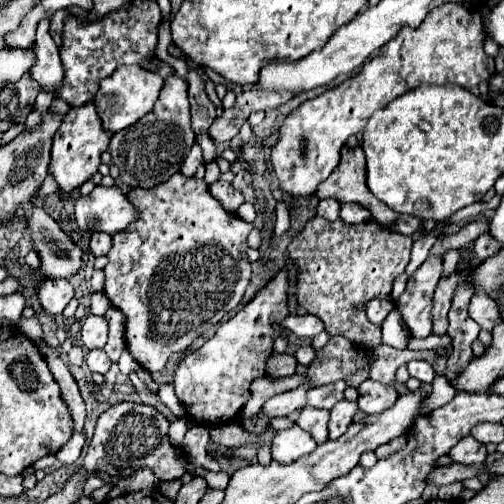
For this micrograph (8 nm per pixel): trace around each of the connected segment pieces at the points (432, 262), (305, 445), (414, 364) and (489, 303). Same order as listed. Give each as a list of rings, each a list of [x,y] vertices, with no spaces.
[[[430,256],[408,278],[406,290],[396,300],[396,308],[410,328],[414,338],[426,338],[432,334],[432,294],[442,274],[442,258]]]
[[[294,424],[292,428],[278,430],[272,440],[272,458],[280,464],[288,464],[310,454],[316,448],[314,438]]]
[[[412,360],[412,362],[408,362],[408,372],[410,372],[412,378],[416,378],[416,380],[420,380],[424,384],[432,384],[432,380],[434,380],[434,370],[424,360]]]
[[[474,294],[470,300],[470,316],[486,330],[490,330],[500,316],[498,304],[488,294]]]

